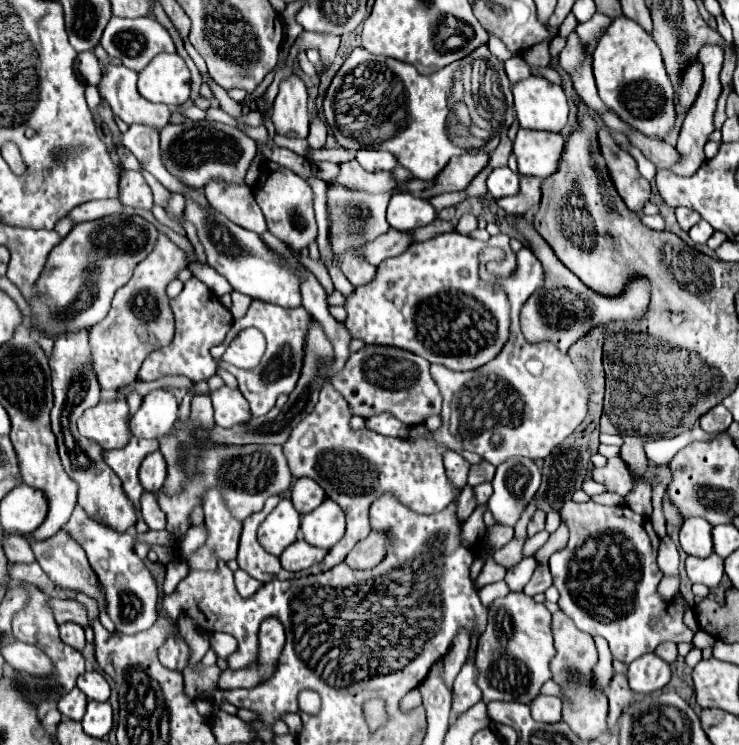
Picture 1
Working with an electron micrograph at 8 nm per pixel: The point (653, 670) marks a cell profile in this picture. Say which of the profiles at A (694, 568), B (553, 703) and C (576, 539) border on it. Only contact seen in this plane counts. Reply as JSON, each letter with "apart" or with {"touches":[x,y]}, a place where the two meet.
{"A":"apart","B":"apart","C":{"touches":[641,655]}}

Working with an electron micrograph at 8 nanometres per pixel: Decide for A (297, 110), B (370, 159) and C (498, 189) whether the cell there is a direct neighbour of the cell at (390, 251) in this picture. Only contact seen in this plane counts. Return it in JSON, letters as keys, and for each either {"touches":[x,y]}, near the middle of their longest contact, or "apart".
{"A":"apart","B":"apart","C":"apart"}

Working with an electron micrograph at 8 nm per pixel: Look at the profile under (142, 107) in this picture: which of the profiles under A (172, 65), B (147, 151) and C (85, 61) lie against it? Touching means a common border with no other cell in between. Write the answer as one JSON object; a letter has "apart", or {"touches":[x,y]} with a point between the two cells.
{"A":{"touches":[148,99]},"B":{"touches":[146,124]},"C":{"touches":[100,80]}}

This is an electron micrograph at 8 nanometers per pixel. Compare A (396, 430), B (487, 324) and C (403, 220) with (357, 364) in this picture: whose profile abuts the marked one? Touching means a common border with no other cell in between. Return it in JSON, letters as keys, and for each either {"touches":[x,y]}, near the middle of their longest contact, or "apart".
{"A":{"touches":[392,414]},"B":{"touches":[402,349]},"C":"apart"}

